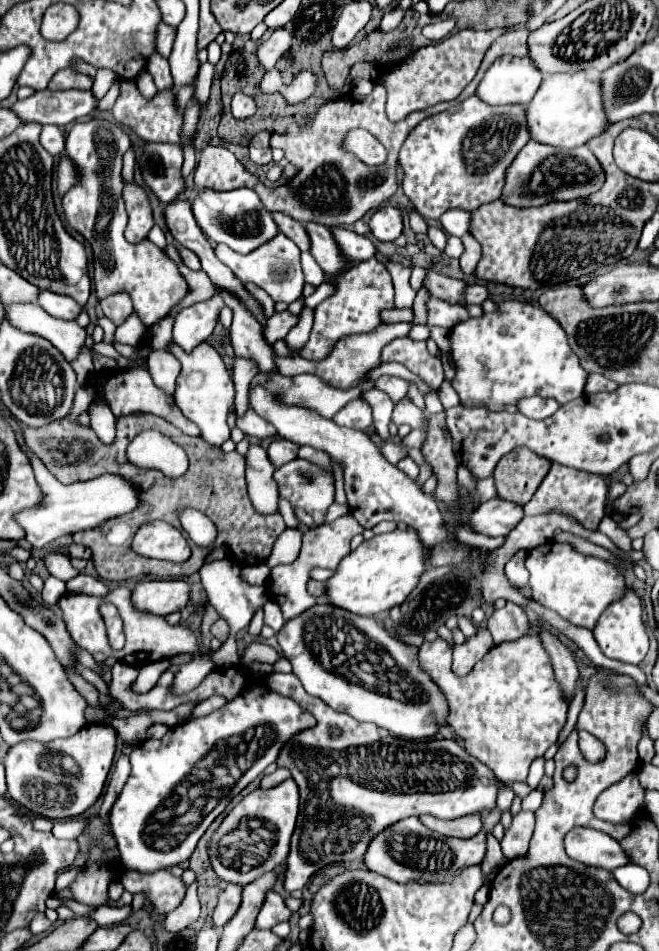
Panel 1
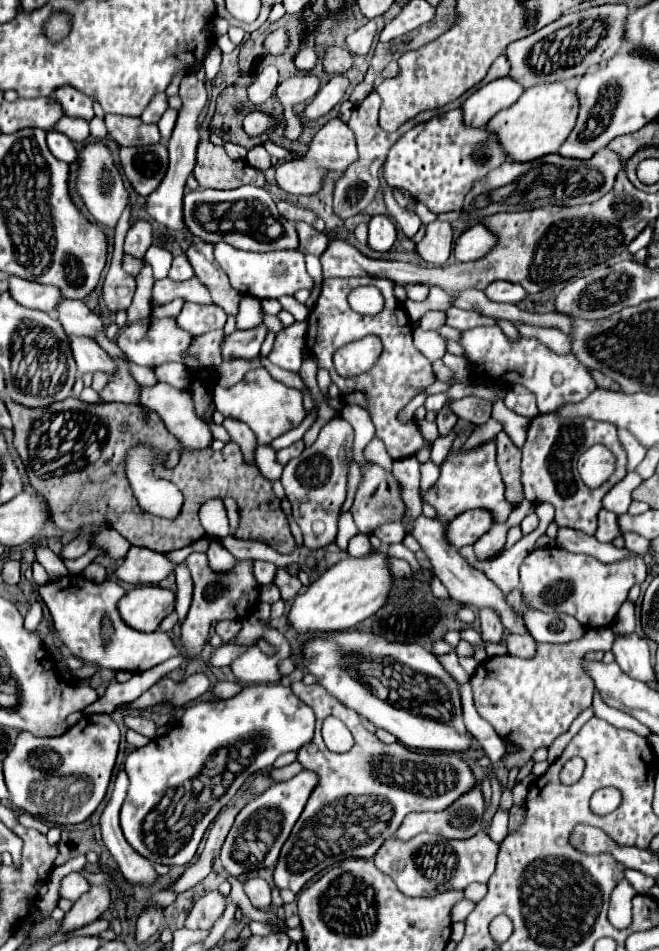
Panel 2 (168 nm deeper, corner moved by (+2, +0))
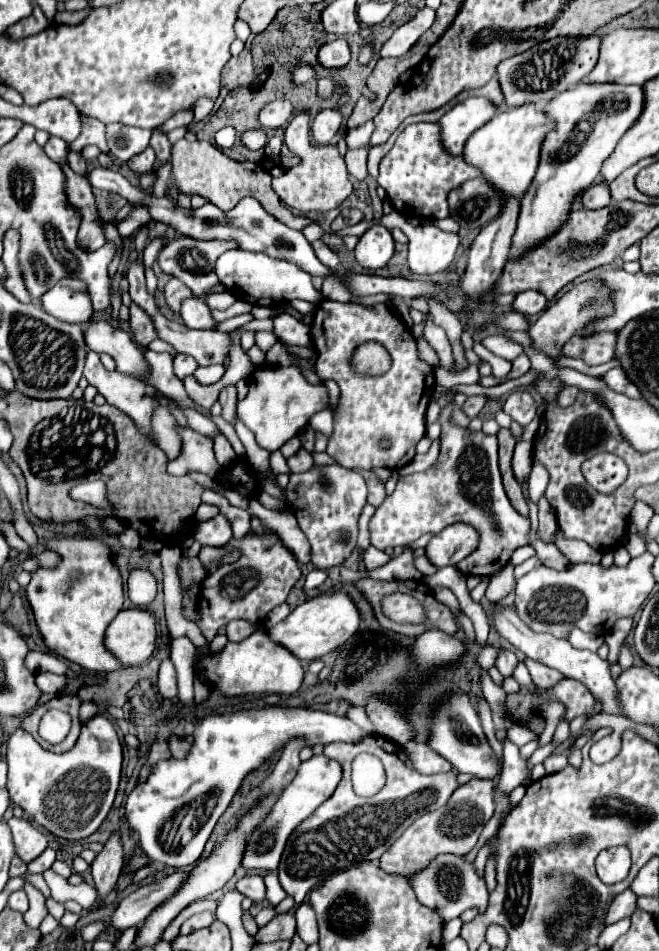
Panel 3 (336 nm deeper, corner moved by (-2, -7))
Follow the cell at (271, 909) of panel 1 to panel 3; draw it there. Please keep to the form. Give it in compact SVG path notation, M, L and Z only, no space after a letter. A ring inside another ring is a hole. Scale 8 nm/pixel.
M251 874L251 876L245 876L237 882L237 890L251 898L253 902L261 902L265 900L265 884L263 884L263 878L257 876L257 874Z

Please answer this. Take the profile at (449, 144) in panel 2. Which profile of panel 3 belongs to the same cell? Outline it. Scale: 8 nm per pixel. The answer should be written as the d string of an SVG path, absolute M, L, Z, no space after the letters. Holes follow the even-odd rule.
M411 124L399 134L393 148L383 156L377 182L385 188L389 202L399 214L439 220L449 216L447 192L477 176L477 170L469 168L461 156L449 156L441 148L441 140L437 140L437 124Z

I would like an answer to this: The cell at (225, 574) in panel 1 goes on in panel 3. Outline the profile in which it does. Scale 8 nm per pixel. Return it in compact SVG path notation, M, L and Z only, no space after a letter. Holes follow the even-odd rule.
M219 512L215 518L207 520L207 522L199 522L193 528L193 536L201 542L201 544L211 544L211 546L225 546L231 538L233 538L233 530L231 530L231 522L229 518Z

